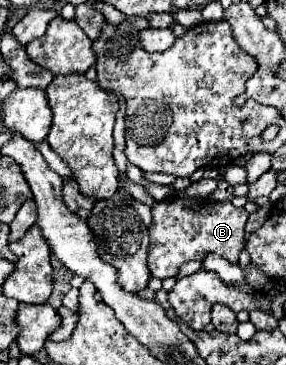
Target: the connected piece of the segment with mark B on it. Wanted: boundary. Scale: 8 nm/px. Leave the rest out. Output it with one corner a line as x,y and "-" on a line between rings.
164,199
152,207
150,225
150,249
148,269
152,277
166,279
176,277
182,263
190,259
202,261
208,253
216,253
230,263
238,263
238,255
244,249
244,225
248,221
246,209
236,209
230,201
226,203
204,203
200,211
194,209
190,199

